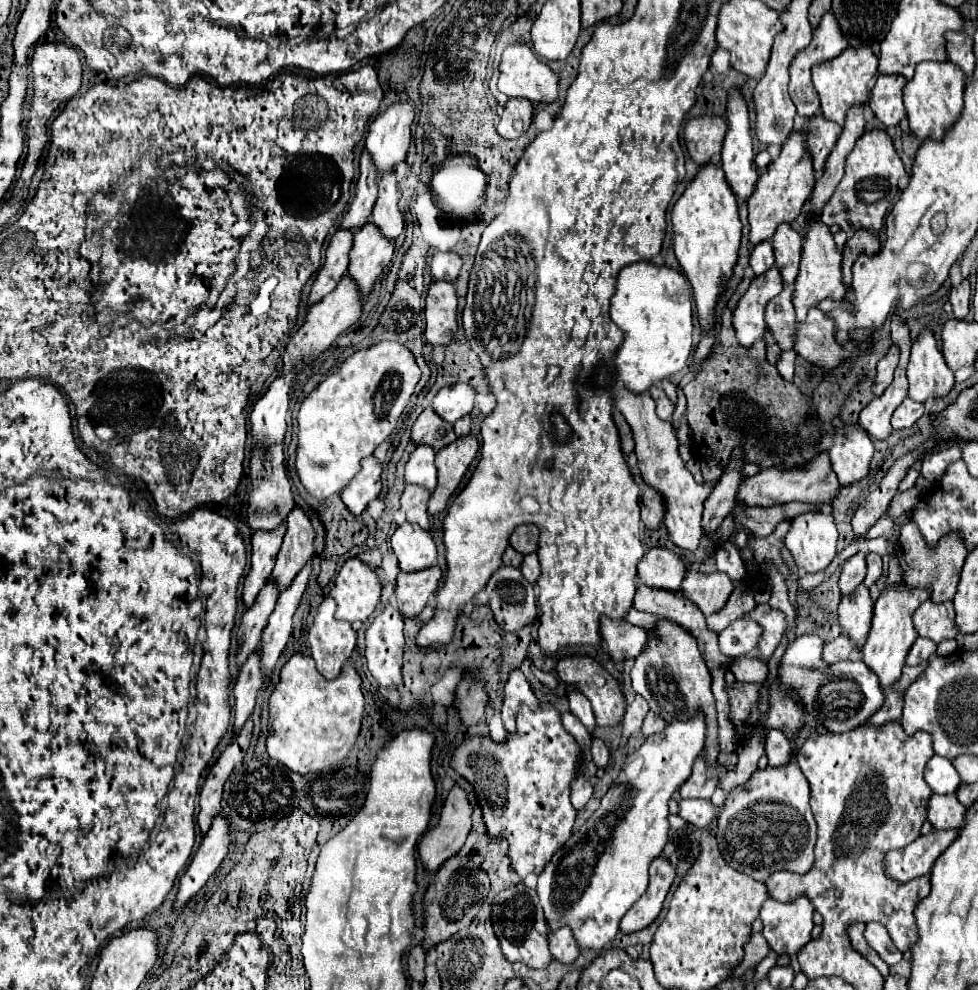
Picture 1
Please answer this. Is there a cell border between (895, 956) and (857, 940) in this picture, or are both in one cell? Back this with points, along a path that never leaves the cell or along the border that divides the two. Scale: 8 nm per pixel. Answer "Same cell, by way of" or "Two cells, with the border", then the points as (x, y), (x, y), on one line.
Two cells, with the border (866, 924), (864, 930), (866, 944), (869, 944), (869, 947), (874, 949), (874, 952), (877, 952), (878, 956), (890, 966)

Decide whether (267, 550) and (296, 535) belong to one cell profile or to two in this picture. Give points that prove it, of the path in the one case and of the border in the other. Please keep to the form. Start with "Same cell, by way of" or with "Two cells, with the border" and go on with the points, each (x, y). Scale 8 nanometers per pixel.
Two cells, with the border (268, 582), (274, 562), (276, 562), (278, 550), (282, 545), (282, 538), (286, 533), (285, 523)

